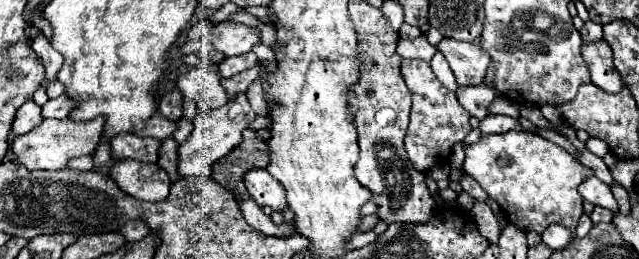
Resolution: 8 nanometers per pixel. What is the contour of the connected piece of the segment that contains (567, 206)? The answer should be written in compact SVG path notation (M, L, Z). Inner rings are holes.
M508 131L502 135L482 135L478 143L466 145L464 151L466 151L466 159L464 159L466 175L470 175L472 179L476 179L480 183L480 187L490 195L490 199L494 199L502 207L502 211L506 213L506 219L510 223L514 223L522 231L536 231L538 235L542 235L542 231L552 223L560 223L560 225L568 227L570 231L576 229L578 219L584 213L578 185L584 179L592 177L594 173L592 173L592 169L578 163L560 145L556 145L536 133Z

